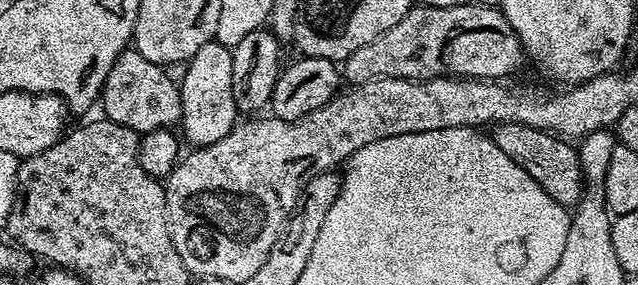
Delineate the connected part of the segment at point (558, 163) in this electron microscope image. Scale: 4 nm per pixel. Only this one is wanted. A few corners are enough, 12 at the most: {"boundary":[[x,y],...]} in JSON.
{"boundary":[[496,123],[491,137],[563,207],[583,189],[576,149],[547,130]]}

